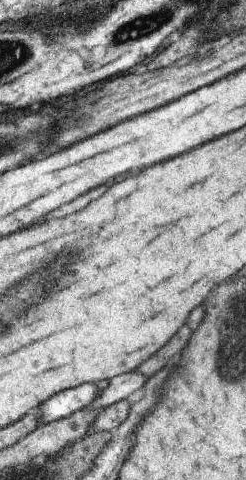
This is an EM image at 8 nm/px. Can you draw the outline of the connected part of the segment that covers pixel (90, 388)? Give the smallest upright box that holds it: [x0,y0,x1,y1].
[38,383,99,426]

